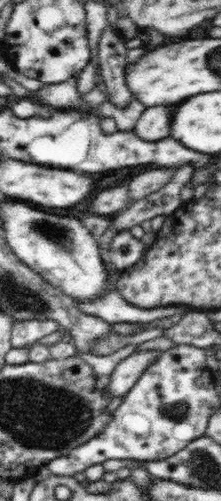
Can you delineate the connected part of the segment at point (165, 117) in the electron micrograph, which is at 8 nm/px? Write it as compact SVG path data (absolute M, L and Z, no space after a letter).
M171 105L149 106L143 110L143 114L137 120L134 133L145 142L157 142L169 136L169 124L171 124L173 110Z

